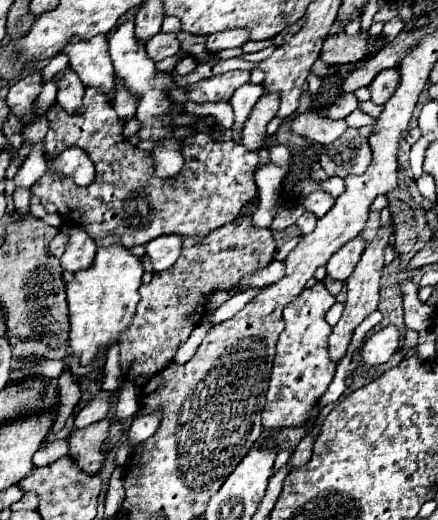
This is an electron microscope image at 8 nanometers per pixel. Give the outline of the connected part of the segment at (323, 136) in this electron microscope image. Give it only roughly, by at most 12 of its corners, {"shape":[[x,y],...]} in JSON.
{"shape":[[311,102],[291,130],[315,144],[331,144],[347,130],[345,120],[319,116]]}

